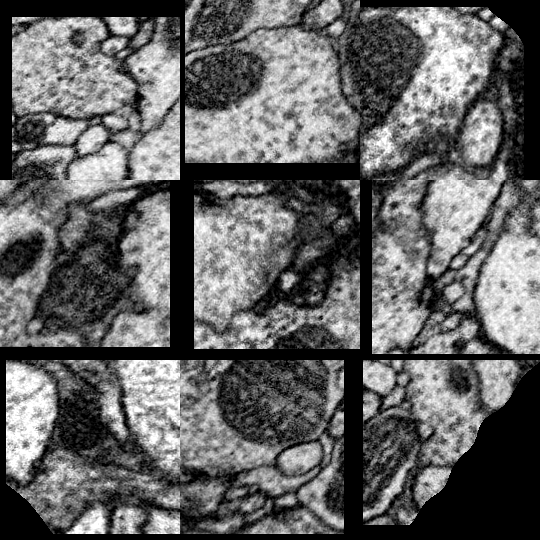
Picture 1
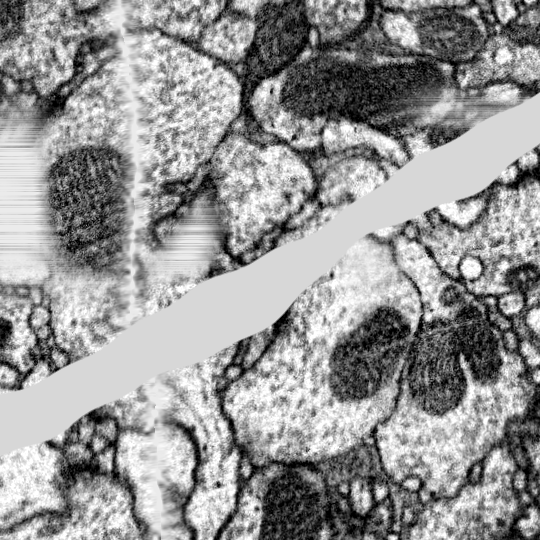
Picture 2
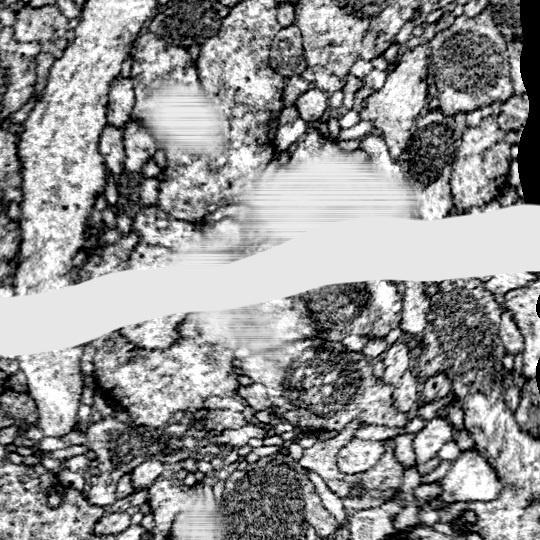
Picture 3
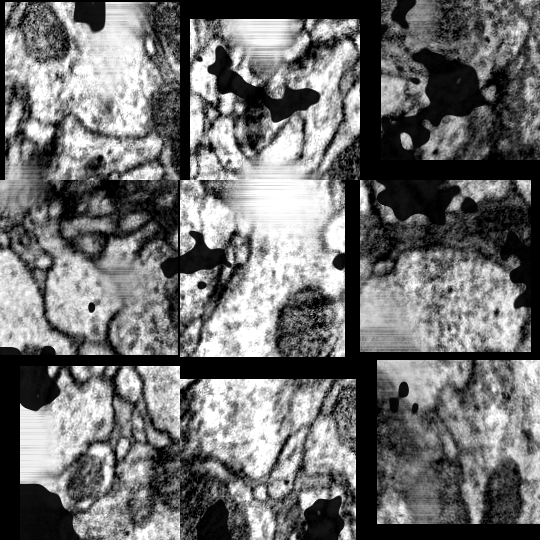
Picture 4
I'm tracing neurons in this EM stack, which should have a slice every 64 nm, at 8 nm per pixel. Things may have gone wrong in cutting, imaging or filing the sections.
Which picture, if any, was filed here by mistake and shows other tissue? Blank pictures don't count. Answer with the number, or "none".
3

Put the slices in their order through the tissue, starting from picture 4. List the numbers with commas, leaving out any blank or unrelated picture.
4, 1, 2

